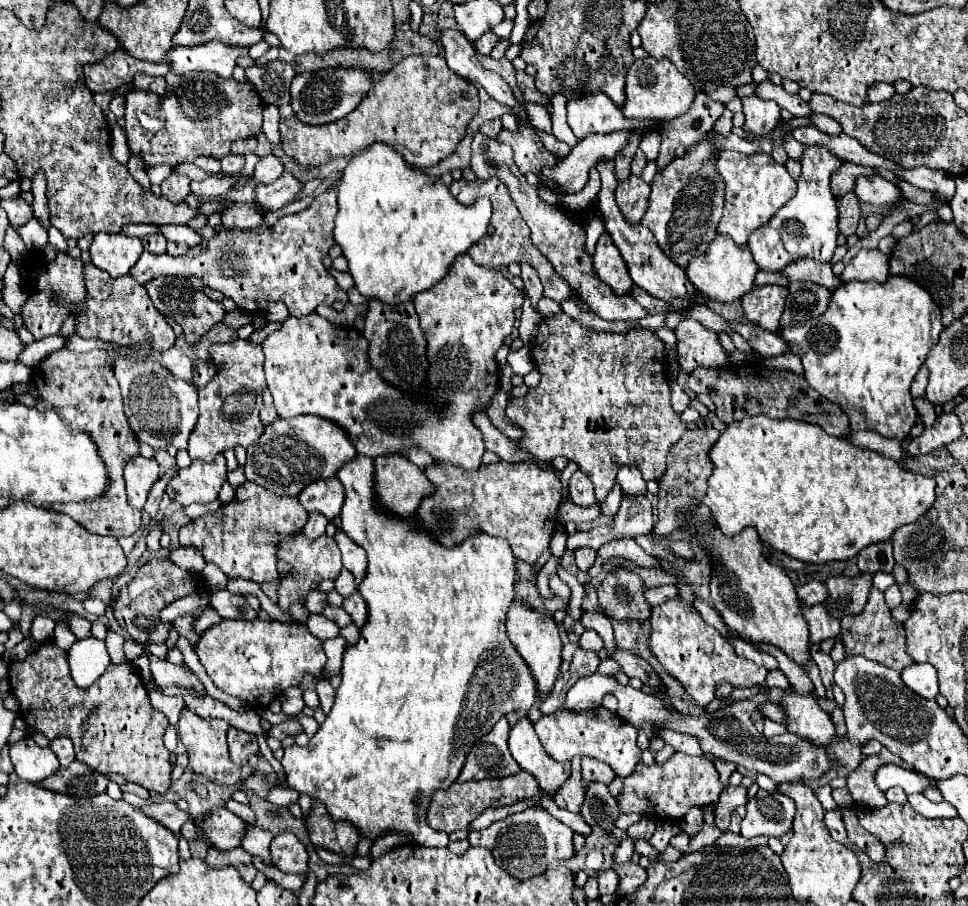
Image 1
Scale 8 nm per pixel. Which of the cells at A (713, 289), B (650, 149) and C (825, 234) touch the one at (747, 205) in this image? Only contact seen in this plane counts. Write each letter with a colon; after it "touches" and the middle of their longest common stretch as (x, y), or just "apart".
A: touches (732, 240)
B: apart
C: touches (774, 213)

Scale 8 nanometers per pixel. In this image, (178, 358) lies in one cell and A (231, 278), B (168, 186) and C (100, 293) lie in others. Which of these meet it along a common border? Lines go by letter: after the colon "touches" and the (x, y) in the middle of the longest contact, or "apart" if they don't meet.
A: apart
B: apart
C: touches (163, 352)

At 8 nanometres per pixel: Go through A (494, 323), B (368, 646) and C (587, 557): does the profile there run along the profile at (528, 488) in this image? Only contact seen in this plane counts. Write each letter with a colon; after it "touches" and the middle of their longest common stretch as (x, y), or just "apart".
A: touches (457, 464)
B: touches (466, 539)
C: apart

